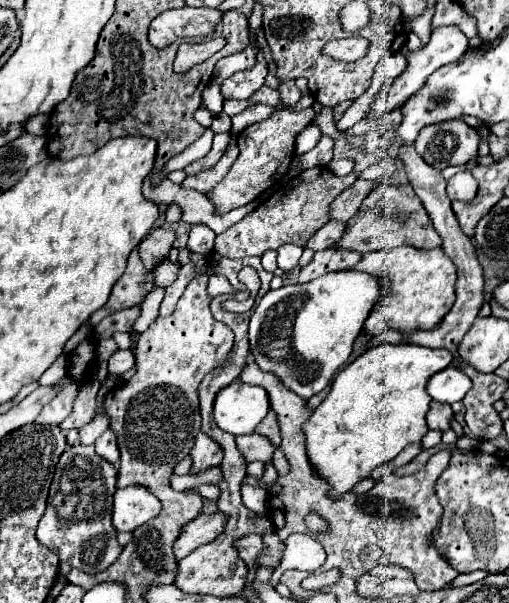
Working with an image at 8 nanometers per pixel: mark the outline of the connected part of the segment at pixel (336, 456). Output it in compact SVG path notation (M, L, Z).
M379 344L369 348L333 378L327 398L303 424L307 460L315 474L329 484L331 498L341 498L343 494L351 492L353 486L369 478L377 466L391 462L407 444L419 442L427 434L429 428L425 422L425 414L429 410L431 396L427 394L425 386L435 372L447 368L451 362L453 354L445 348L425 348L417 344Z

